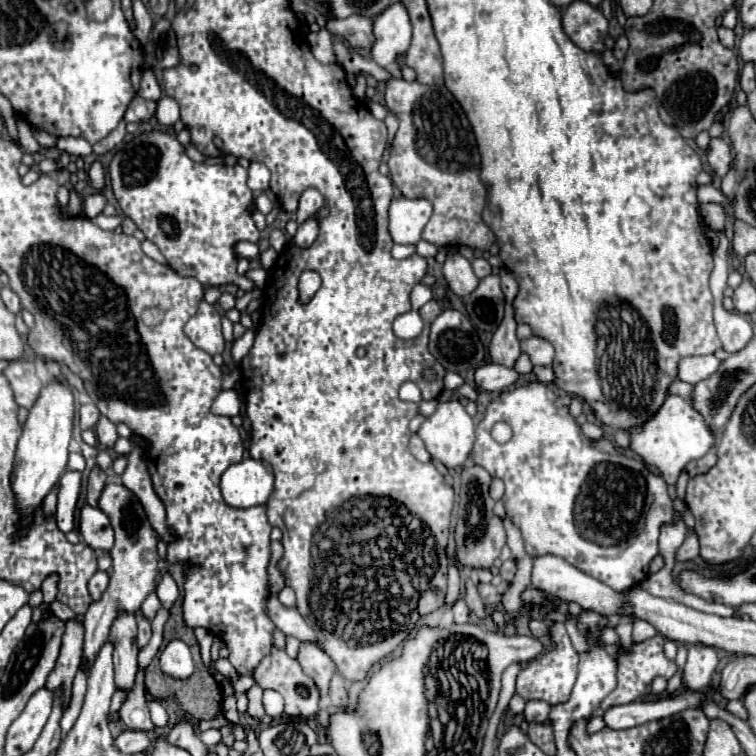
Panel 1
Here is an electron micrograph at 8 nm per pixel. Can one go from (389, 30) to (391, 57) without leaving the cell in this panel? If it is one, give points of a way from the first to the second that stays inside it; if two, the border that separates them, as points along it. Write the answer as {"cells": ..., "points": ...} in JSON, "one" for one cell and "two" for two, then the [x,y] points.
{"cells":"one","points":[[387,44]]}

